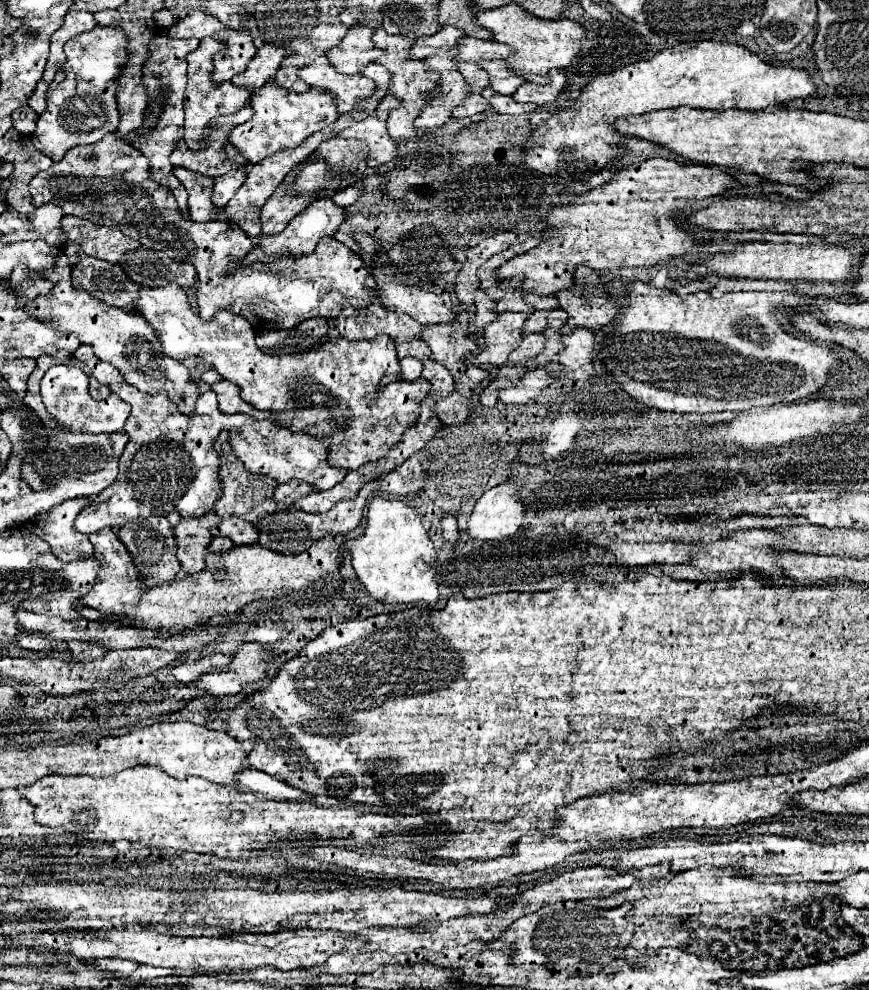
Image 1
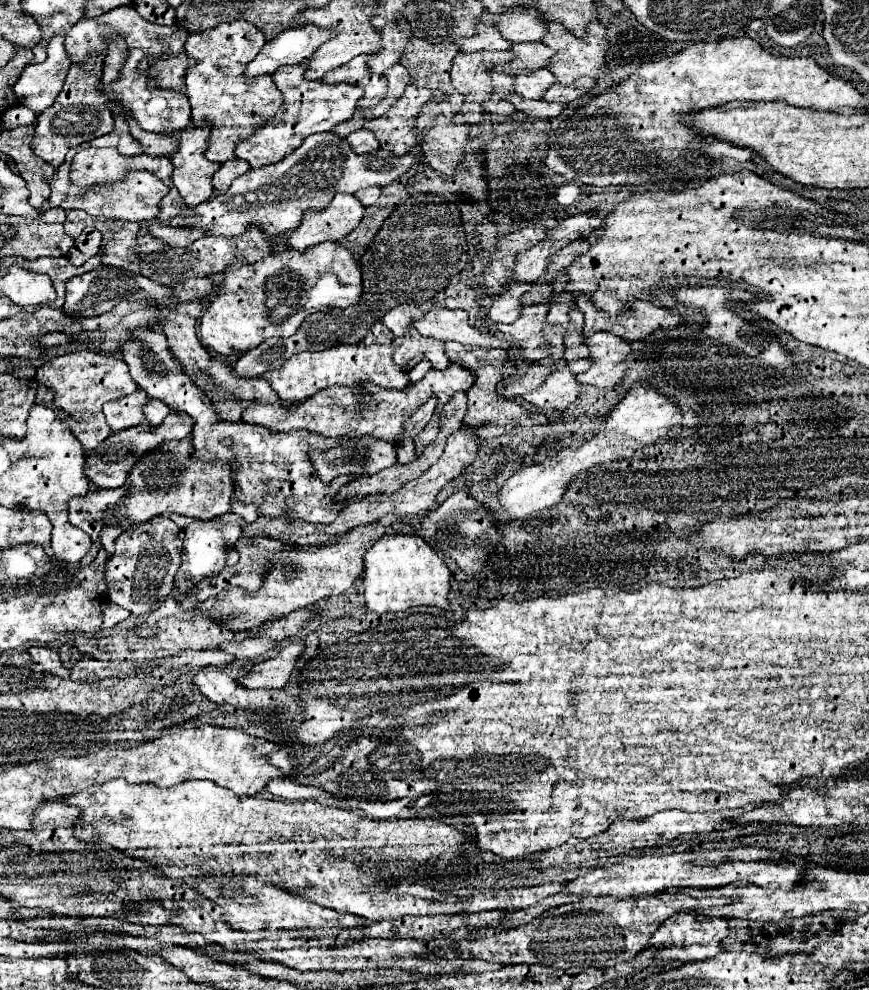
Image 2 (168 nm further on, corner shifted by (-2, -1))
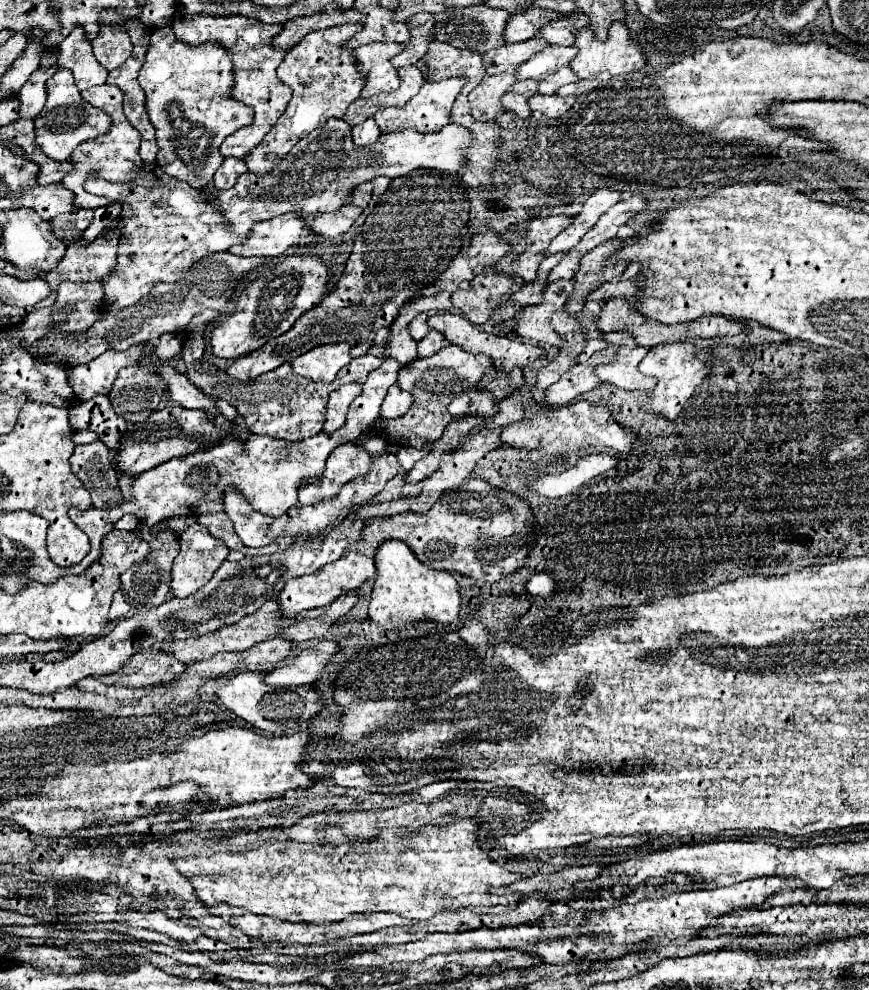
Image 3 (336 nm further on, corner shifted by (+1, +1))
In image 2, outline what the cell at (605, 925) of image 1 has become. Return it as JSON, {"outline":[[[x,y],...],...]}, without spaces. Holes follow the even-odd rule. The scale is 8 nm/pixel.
{"outline":[[[663,892],[663,894],[655,894],[655,896],[647,896],[647,898],[635,898],[635,900],[619,900],[619,898],[583,898],[579,902],[573,904],[563,904],[557,908],[547,910],[545,914],[533,918],[529,924],[507,930],[507,932],[499,932],[491,938],[485,940],[461,940],[457,942],[459,950],[453,952],[451,948],[445,948],[441,952],[435,950],[435,954],[445,956],[445,958],[455,958],[455,956],[463,956],[463,958],[481,958],[487,962],[499,962],[499,964],[541,964],[541,966],[551,966],[551,968],[573,968],[573,966],[583,966],[583,968],[611,968],[617,962],[623,960],[631,960],[633,956],[637,956],[645,946],[647,940],[643,940],[643,936],[651,936],[661,922],[665,922],[667,918],[671,918],[673,914],[677,914],[681,908],[693,908],[693,898],[681,892]]]}

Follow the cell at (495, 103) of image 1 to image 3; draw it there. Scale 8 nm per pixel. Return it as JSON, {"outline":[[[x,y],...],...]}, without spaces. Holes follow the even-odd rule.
{"outline":[[[536,94],[534,98],[530,98],[530,108],[532,110],[540,110],[542,114],[546,114],[548,118],[562,118],[574,104],[576,96],[568,96],[568,98],[560,98],[560,96],[542,96]]]}

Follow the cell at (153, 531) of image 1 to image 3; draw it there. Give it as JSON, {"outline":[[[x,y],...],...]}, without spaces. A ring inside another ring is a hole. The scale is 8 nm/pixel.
{"outline":[[[142,524],[138,528],[140,536],[146,538],[152,546],[152,552],[148,554],[148,558],[144,562],[134,564],[130,570],[126,570],[122,574],[122,590],[124,590],[124,600],[132,606],[132,608],[152,608],[152,606],[160,606],[166,600],[166,594],[170,592],[170,570],[172,570],[172,562],[180,550],[180,540],[176,534],[172,534],[170,530],[160,530],[158,536],[152,536],[152,530]]]}

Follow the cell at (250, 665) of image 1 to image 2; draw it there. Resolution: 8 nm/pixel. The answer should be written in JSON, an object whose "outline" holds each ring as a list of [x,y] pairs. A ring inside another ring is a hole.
{"outline":[[[291,642],[287,646],[281,646],[279,650],[275,650],[277,654],[273,658],[253,664],[247,676],[239,678],[239,684],[243,684],[243,688],[249,690],[283,688],[289,682],[291,670],[295,668],[295,662],[301,656],[303,646],[305,646],[303,642]]]}

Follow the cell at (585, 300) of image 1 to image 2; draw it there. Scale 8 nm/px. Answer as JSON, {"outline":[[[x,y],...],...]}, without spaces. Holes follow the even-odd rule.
{"outline":[[[577,296],[575,306],[585,314],[585,328],[583,334],[591,336],[595,330],[607,330],[617,334],[619,338],[645,338],[647,334],[655,330],[663,330],[669,326],[675,326],[671,320],[675,320],[669,310],[653,306],[651,302],[633,300],[629,310],[607,314],[591,304],[587,296]]]}

